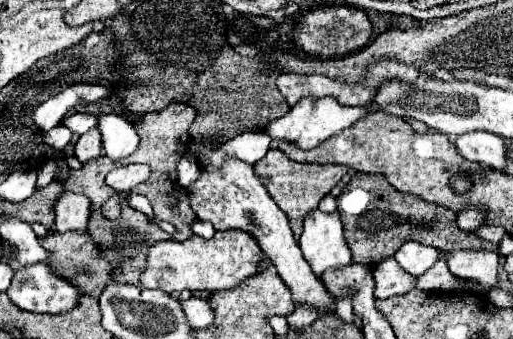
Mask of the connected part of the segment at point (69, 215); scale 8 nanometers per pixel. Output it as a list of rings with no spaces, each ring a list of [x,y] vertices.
[[[63,192],[55,204],[57,232],[85,232],[91,218],[91,202],[83,194]]]

